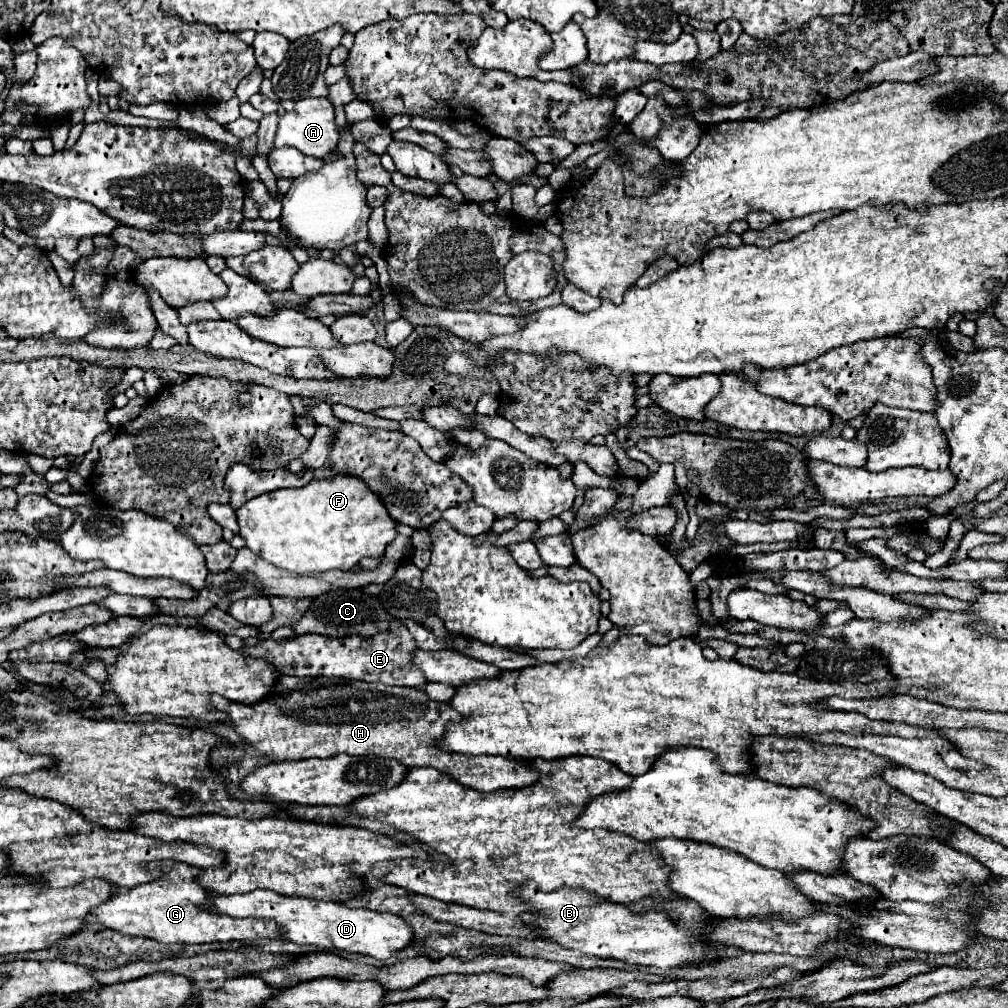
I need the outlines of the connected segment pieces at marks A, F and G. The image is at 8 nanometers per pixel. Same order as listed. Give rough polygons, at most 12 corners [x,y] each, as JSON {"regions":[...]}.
{"regions":[[[305,98],[281,116],[273,144],[323,158],[339,128],[327,98]],[[359,478],[281,488],[239,536],[295,574],[381,558],[395,522]],[[195,866],[115,890],[105,928],[161,944],[279,938],[275,922],[219,918]]]}

